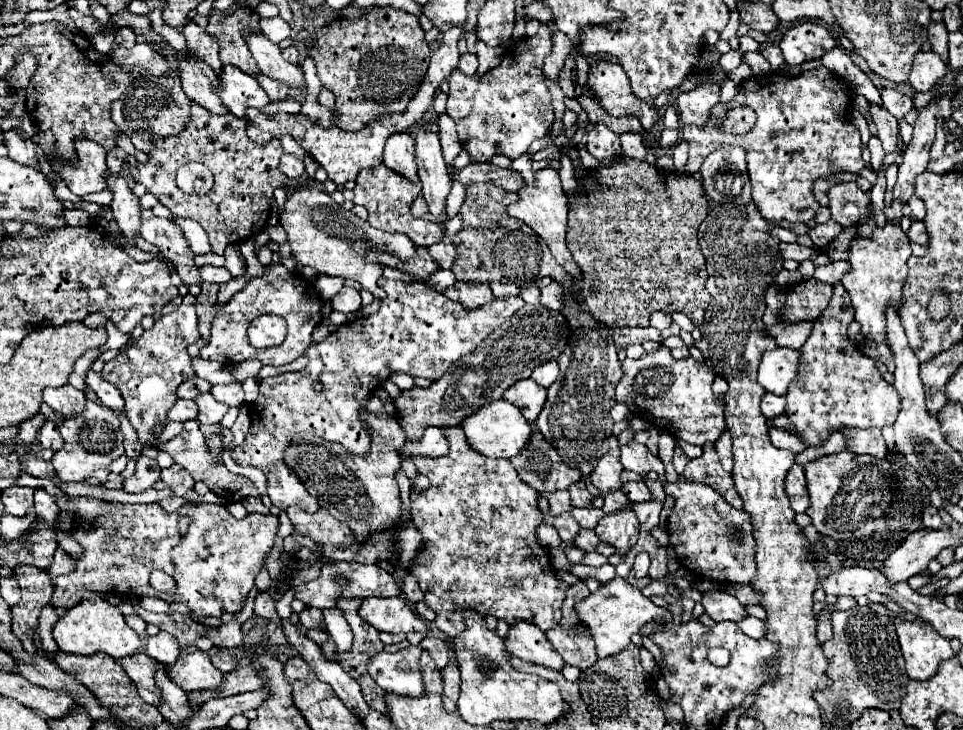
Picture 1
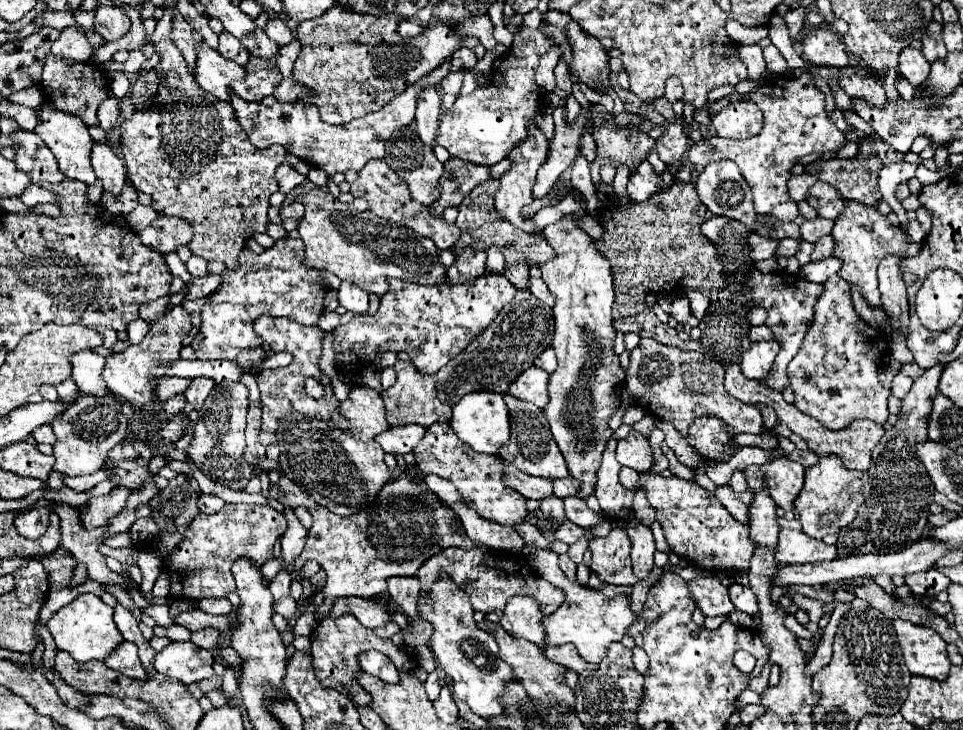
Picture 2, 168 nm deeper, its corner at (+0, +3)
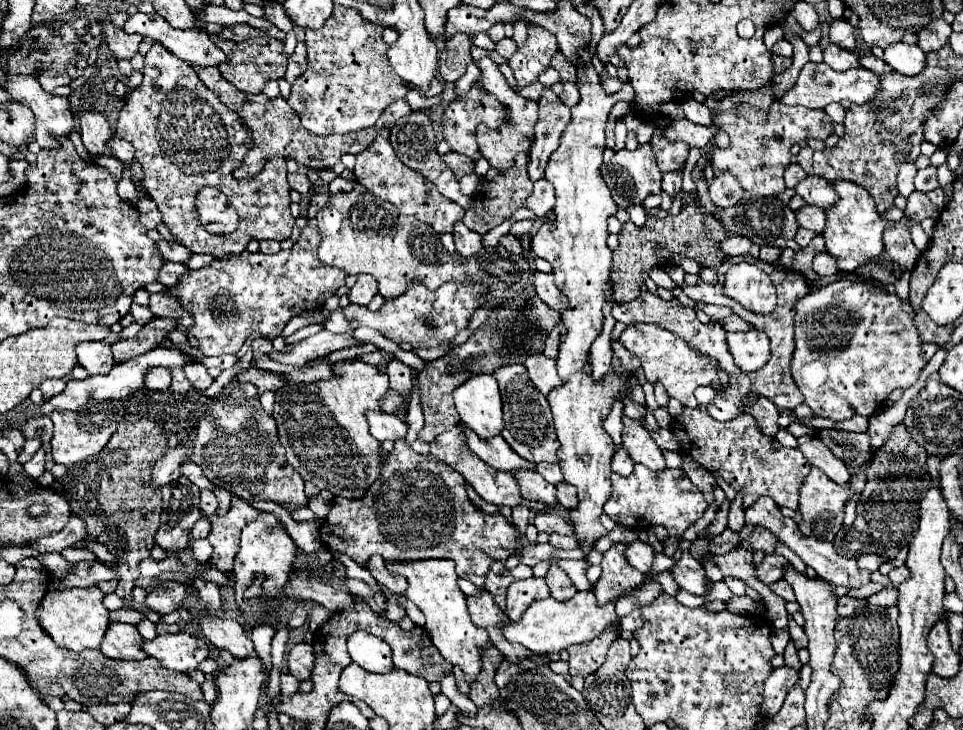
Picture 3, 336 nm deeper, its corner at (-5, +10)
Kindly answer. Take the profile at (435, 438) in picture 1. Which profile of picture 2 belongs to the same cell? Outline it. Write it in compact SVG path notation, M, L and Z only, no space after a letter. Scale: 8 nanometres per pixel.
M408 424L408 426L390 426L386 432L376 436L376 442L382 446L384 452L390 454L408 454L414 450L414 446L424 438L426 428Z

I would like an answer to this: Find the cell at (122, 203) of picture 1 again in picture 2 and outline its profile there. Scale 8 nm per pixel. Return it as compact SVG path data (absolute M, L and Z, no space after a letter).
M94 142L90 158L92 158L92 168L96 172L96 178L104 182L104 190L118 196L126 176L124 162L106 144L100 142Z

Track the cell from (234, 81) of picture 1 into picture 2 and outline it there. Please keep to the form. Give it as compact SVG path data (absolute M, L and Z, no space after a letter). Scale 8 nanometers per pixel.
M206 44L198 46L194 78L202 90L224 102L230 102L230 82L242 80L244 76L244 68L232 60L226 60L218 50Z

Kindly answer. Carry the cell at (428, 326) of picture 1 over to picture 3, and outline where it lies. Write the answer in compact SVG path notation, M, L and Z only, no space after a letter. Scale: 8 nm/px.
M413 279L407 285L407 291L395 299L383 303L379 311L369 311L365 305L347 305L345 315L349 321L355 321L359 327L377 329L383 337L395 343L411 343L413 349L439 347L451 343L453 337L469 327L469 321L483 299L487 299L487 287L483 283L445 283L439 289L429 289L425 283Z

